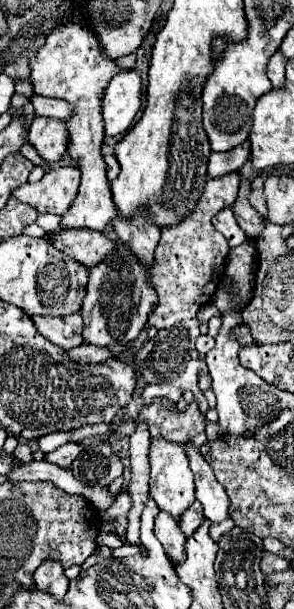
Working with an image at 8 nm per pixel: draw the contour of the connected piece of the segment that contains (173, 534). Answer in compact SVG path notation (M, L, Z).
M159 512L159 516L155 518L155 536L163 544L165 554L173 560L173 564L185 560L185 536L179 524L169 518L167 512Z

